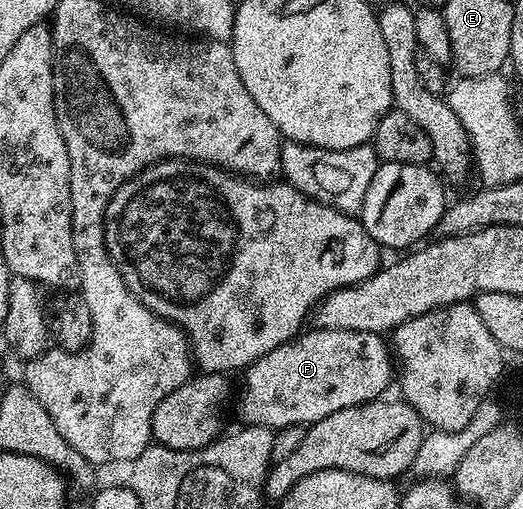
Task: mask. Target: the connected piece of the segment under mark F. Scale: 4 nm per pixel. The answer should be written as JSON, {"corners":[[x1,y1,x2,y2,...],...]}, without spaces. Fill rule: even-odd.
{"corners":[[310,327,298,336,281,342,275,349,265,350,245,366,242,375,242,390,236,393,238,413,242,416,241,424,263,425,266,429,277,431,289,425,314,425,324,419,324,415,332,415,332,411,379,400,390,381,392,385,395,380,396,365,392,360,391,346,381,333]]}

